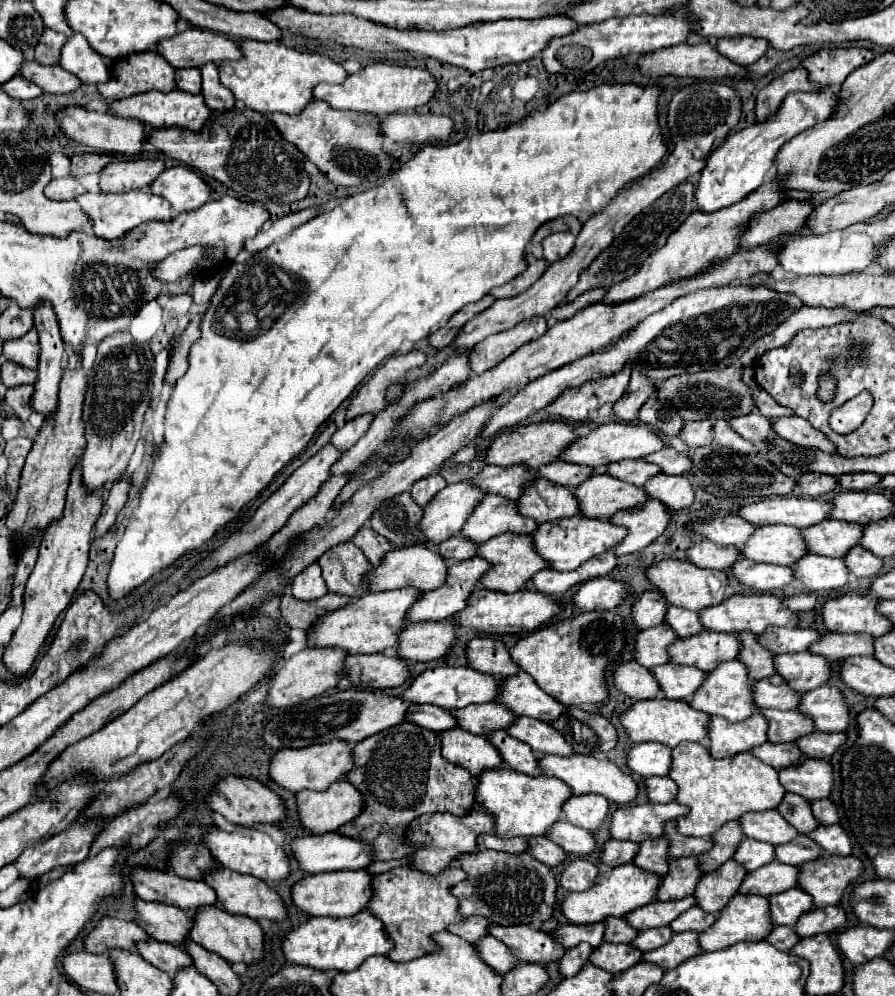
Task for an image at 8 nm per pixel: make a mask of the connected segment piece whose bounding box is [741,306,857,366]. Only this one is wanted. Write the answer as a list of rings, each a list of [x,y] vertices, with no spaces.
[[[799,308],[797,312],[793,312],[785,324],[779,324],[775,328],[775,332],[771,332],[769,336],[761,336],[761,340],[755,340],[745,354],[741,356],[741,364],[749,366],[757,356],[761,356],[761,352],[767,352],[771,348],[783,346],[789,342],[789,338],[793,338],[799,330],[803,328],[821,328],[821,326],[833,326],[845,320],[853,320],[857,316],[857,312],[845,310],[845,308]]]

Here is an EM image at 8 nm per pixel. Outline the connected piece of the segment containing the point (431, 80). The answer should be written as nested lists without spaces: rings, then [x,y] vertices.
[[[377,62],[367,68],[363,68],[357,74],[347,76],[343,84],[331,86],[331,84],[317,84],[313,90],[313,96],[317,100],[325,100],[337,110],[353,110],[353,112],[371,112],[377,116],[395,114],[401,110],[415,110],[423,104],[427,104],[437,90],[437,78],[431,76],[423,68],[407,68],[397,64],[385,64]]]

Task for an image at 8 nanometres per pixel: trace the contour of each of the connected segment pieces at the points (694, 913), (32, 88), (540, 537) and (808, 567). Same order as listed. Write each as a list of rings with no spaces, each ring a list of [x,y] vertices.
[[[693,906],[687,912],[683,912],[677,920],[673,920],[669,927],[673,932],[694,931],[701,933],[708,929],[715,920],[717,920],[715,914],[703,912],[699,906]]]
[[[15,76],[7,84],[3,84],[3,90],[9,92],[9,96],[17,100],[31,100],[43,94],[43,90],[37,84],[33,84],[31,80],[25,80],[23,76]]]
[[[573,516],[567,520],[545,522],[533,534],[533,542],[537,552],[549,560],[553,570],[577,570],[583,562],[611,550],[625,538],[625,526],[617,526],[611,520],[589,518],[589,516]]]
[[[809,554],[793,566],[793,574],[811,592],[835,590],[849,582],[849,568],[841,558],[827,558],[819,554]]]

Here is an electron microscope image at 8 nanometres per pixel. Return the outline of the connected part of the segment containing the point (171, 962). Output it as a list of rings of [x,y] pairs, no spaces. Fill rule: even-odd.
[[[157,940],[139,942],[137,944],[137,952],[147,962],[151,962],[153,966],[157,966],[163,972],[167,972],[169,976],[173,976],[181,968],[193,966],[193,960],[187,956],[187,952],[183,948],[175,948],[175,946],[165,944],[165,942],[157,942]]]

